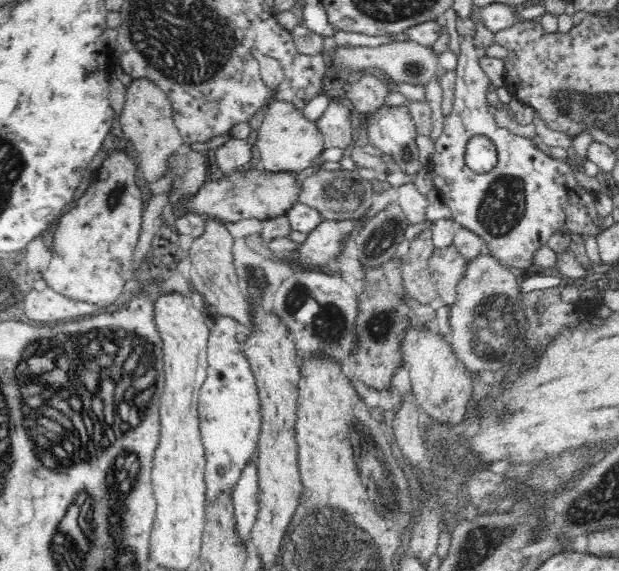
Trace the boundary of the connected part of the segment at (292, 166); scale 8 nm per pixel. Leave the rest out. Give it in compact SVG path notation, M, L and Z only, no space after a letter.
M285 100L270 102L262 125L258 129L255 149L258 149L264 171L296 172L297 174L312 166L312 160L324 152L324 135L316 121L306 119L302 110Z

